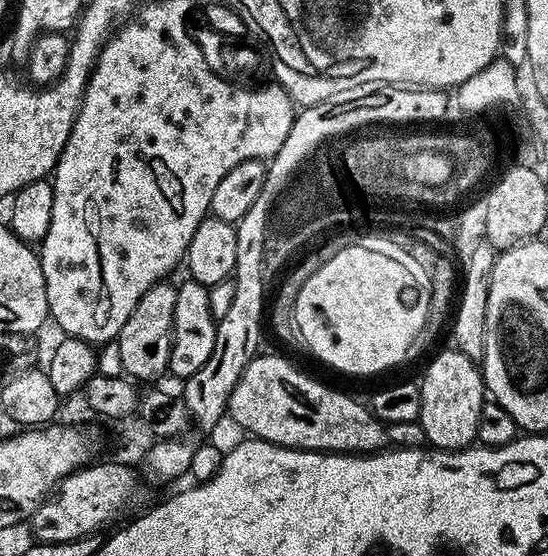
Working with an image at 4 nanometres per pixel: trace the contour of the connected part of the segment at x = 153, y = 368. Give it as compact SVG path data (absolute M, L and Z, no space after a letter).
M171 282L155 284L137 302L133 314L121 326L117 337L119 344L119 364L132 381L155 380L158 376L167 376L171 366L171 331L173 314L179 297L176 285Z

